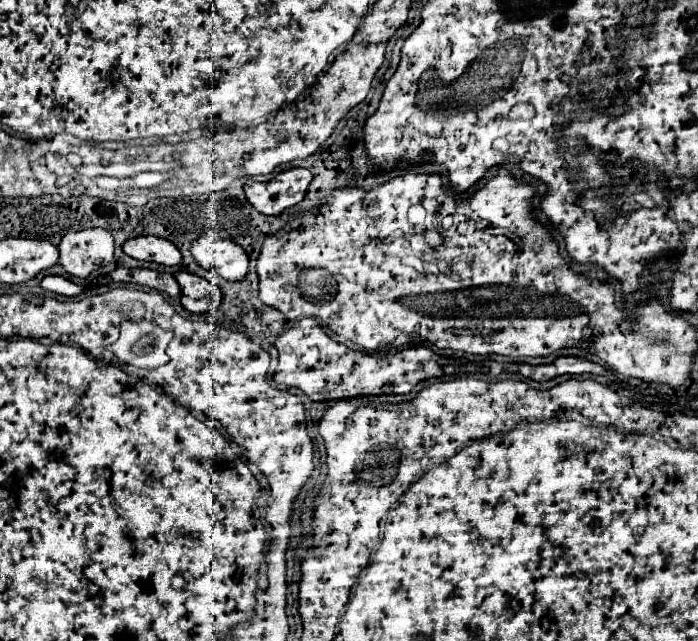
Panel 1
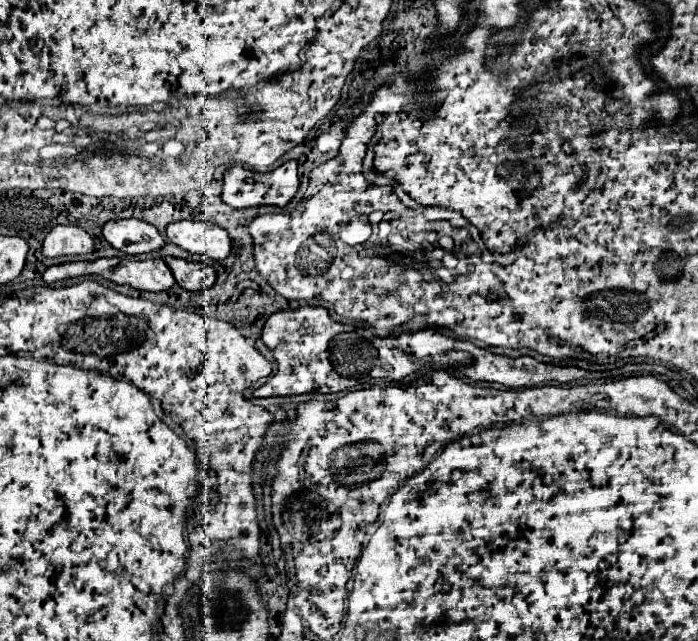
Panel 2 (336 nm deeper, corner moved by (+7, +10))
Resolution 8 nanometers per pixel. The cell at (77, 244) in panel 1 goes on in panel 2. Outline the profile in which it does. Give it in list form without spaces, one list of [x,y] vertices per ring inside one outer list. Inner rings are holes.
[[[54,226],[44,238],[42,252],[48,258],[78,256],[94,250],[92,236],[82,226]]]

